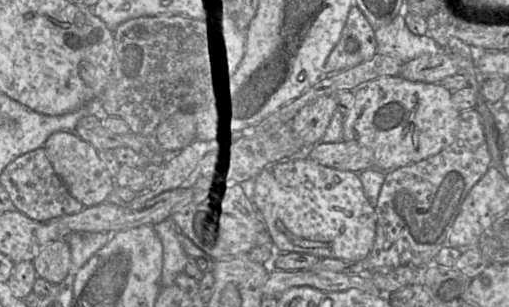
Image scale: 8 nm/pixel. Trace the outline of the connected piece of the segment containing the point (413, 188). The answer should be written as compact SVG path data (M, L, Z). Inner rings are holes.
M475 109L460 113L460 122L454 142L439 154L421 162L385 173L376 205L376 236L369 255L359 261L344 264L343 260L320 258L310 270L314 273L358 274L372 277L374 272L388 272L401 266L428 267L439 251L445 247L448 232L461 204L473 186L487 173L492 157L488 150L482 116Z

